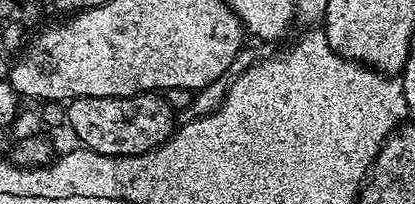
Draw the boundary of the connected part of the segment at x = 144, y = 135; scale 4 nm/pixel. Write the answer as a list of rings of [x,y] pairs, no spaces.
[[[142,92],[139,96],[111,96],[94,98],[83,96],[69,100],[67,127],[81,140],[83,147],[103,156],[141,156],[171,138],[178,124],[177,113],[172,111],[163,95]]]

